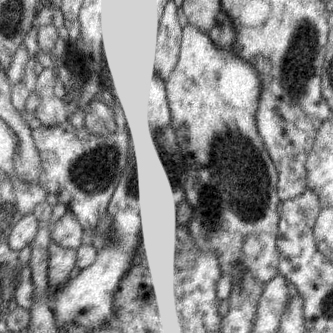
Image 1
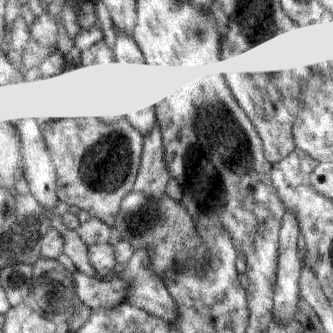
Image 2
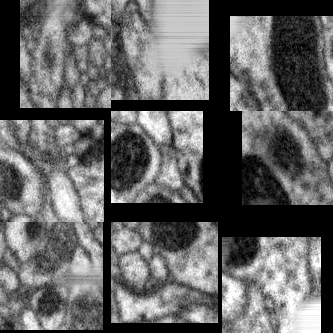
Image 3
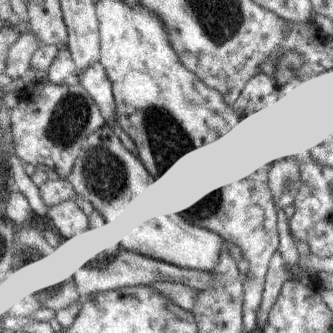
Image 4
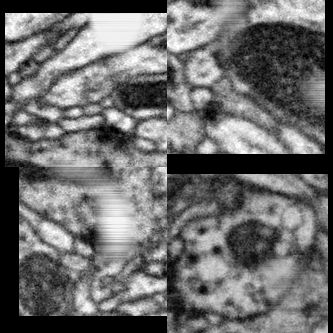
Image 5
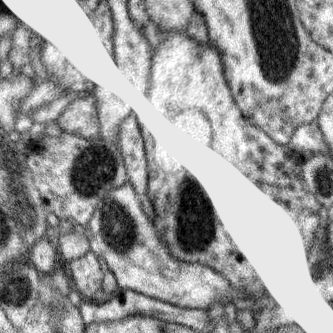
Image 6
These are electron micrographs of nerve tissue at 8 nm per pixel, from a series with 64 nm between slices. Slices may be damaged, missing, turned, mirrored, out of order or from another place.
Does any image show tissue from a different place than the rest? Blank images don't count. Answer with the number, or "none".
5

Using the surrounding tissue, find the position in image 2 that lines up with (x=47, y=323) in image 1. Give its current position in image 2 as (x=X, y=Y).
(x=112, y=312)

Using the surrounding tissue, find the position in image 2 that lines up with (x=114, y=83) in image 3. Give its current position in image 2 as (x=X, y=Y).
(x=87, y=20)

